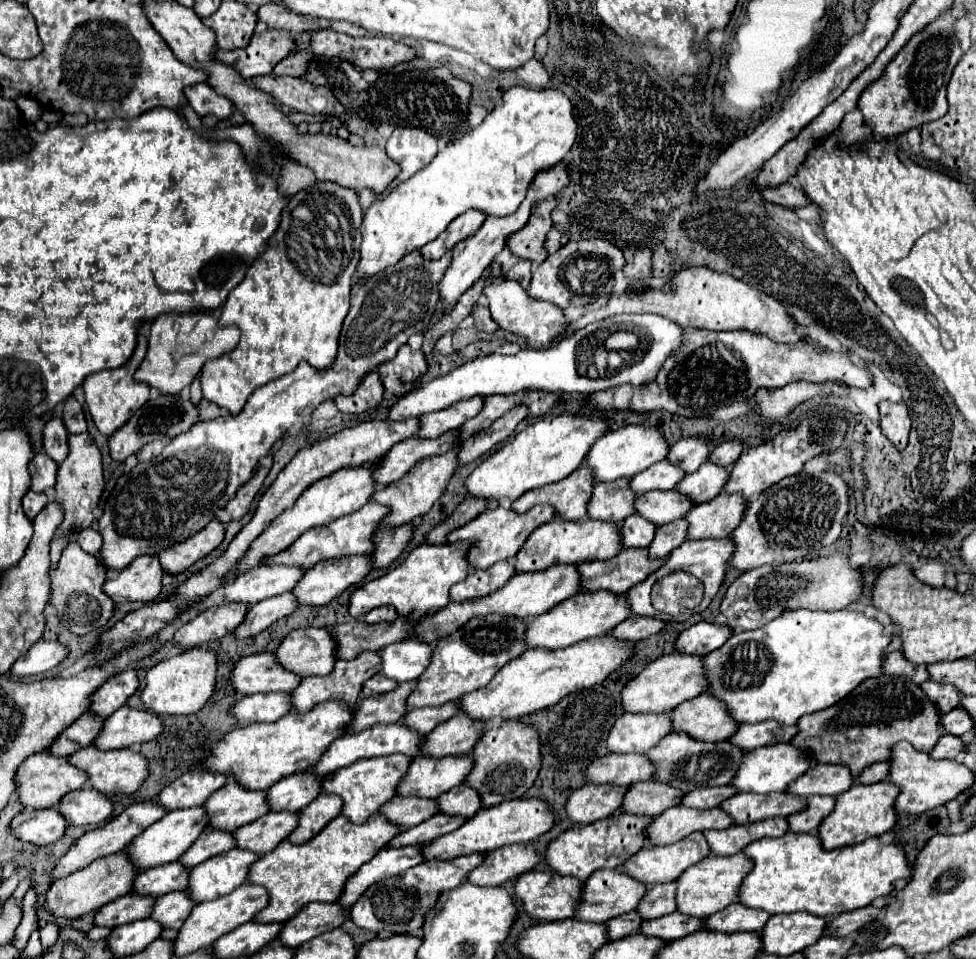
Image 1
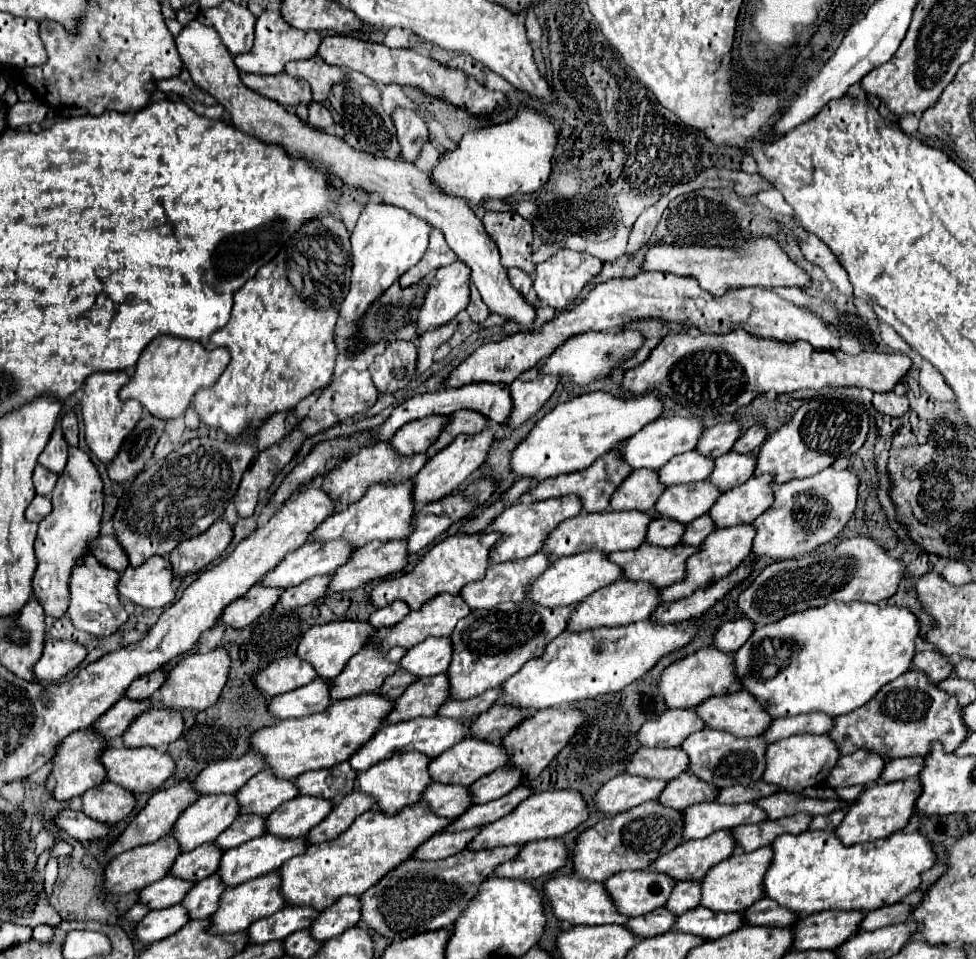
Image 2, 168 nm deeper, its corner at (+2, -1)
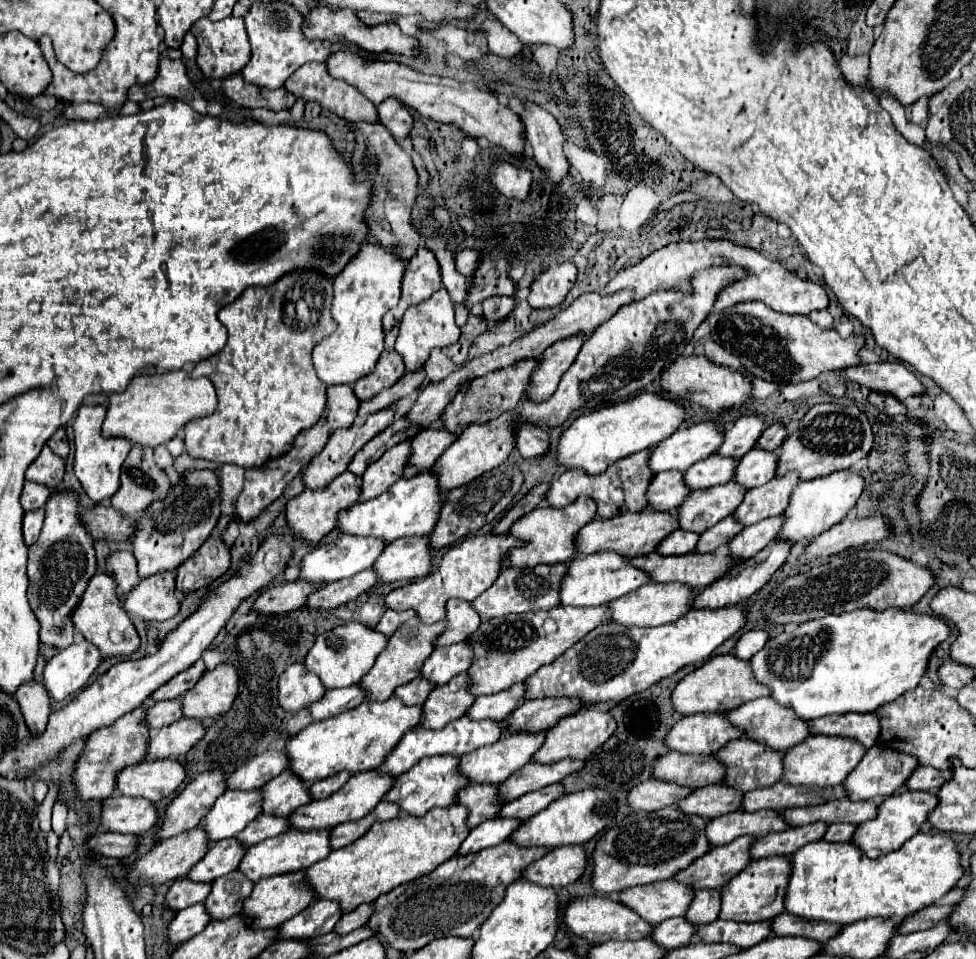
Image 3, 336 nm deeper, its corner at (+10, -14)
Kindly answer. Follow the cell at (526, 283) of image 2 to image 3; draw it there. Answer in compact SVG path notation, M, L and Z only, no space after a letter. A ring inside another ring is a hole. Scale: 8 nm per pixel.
M490 297L482 303L482 317L486 321L502 321L514 307L514 297Z

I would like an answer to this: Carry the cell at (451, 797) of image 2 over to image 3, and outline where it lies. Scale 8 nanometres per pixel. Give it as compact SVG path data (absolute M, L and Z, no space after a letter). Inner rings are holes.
M468 785L460 797L458 797L460 805L466 805L470 809L470 817L468 817L468 825L476 827L488 819L496 819L498 811L502 809L504 803L498 803L498 787L494 785Z

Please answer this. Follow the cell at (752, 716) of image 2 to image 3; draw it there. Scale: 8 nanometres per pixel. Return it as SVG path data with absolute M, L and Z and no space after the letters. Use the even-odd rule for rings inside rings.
M770 697L754 699L750 703L744 703L742 707L730 711L726 717L732 723L736 723L742 731L746 731L746 737L750 737L754 741L768 743L768 747L778 749L778 751L786 751L790 747L796 747L806 737L810 737L810 727L806 727L808 721L806 719L798 719L794 715L794 711L790 711L788 707L782 707L780 703L774 703L774 699L770 699Z

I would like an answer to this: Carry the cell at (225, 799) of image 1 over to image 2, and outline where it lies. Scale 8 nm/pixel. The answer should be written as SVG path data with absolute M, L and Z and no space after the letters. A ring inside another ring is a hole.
M264 768L252 776L246 786L236 792L236 802L240 814L262 814L264 818L274 812L280 804L298 796L298 788L288 780L278 780Z

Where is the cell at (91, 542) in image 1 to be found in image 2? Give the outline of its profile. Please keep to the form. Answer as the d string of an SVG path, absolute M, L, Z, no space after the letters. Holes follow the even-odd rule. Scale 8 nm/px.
M98 536L94 540L90 540L88 552L98 558L98 562L102 562L104 566L120 572L126 570L128 566L128 558L124 554L124 550L118 546L114 536Z

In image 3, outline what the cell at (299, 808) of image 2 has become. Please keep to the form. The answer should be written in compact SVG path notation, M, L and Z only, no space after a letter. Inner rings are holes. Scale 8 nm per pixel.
M376 769L352 775L352 779L346 783L346 787L342 787L334 795L320 799L320 801L312 801L304 807L298 807L290 815L290 829L308 831L308 829L322 829L322 827L336 827L336 825L346 823L346 821L362 819L368 815L368 811L372 811L382 801L382 795L386 795L386 791L390 791L390 785L394 785L394 781L396 781L396 777L378 775Z

